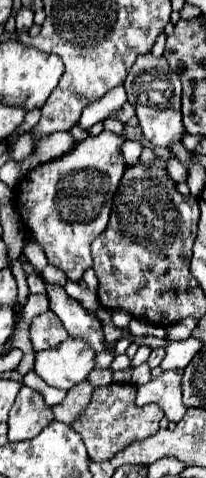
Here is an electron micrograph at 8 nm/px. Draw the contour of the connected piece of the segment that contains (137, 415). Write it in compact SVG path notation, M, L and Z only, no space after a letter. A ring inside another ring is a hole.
M108 384L94 388L92 400L86 406L86 410L70 424L76 432L80 432L90 460L104 462L108 458L114 458L116 452L124 450L128 444L144 440L158 432L158 424L164 418L164 412L156 404L136 406L136 386L134 384ZM116 388L116 390L114 390Z

